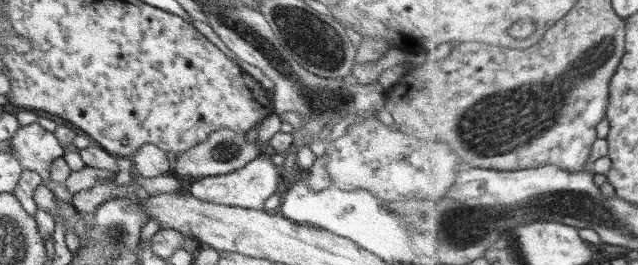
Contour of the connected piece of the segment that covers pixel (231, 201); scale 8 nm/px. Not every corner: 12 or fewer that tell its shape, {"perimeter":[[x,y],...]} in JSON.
{"perimeter":[[265,149],[239,170],[193,181],[195,198],[261,210],[285,188]]}

